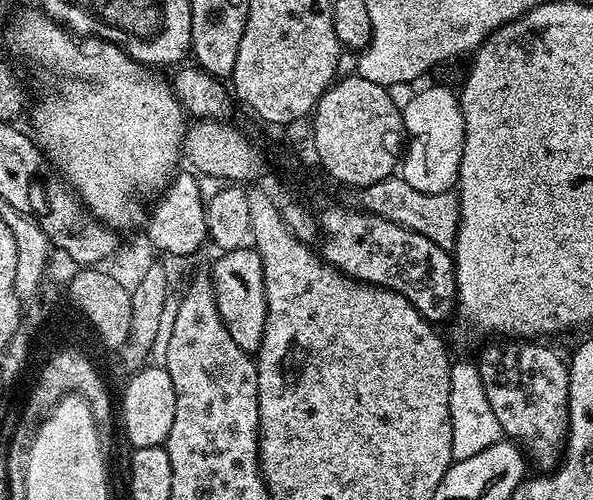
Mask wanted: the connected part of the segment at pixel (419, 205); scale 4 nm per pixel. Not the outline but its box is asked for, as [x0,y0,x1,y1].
[349,176,462,251]

